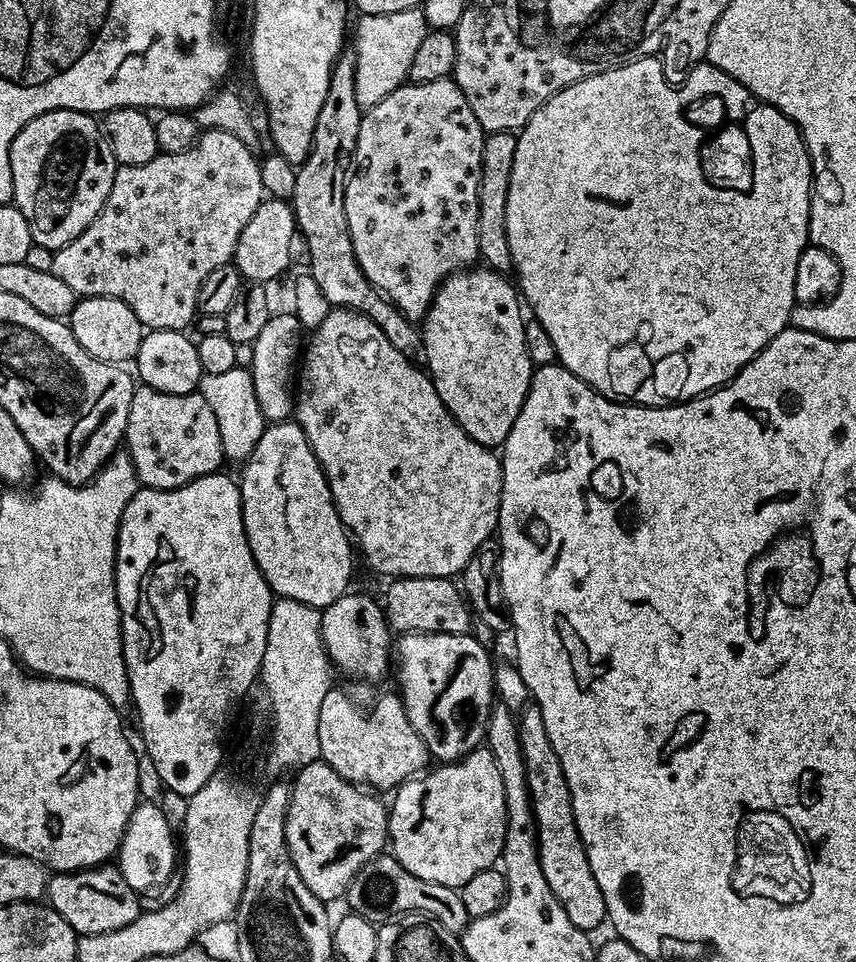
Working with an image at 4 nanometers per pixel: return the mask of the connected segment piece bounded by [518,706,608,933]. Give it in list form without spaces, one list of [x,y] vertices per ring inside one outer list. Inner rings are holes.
[[[529,706],[519,713],[518,723],[522,762],[526,766],[526,786],[530,790],[532,812],[536,815],[542,874],[546,874],[546,882],[550,882],[550,890],[554,890],[558,902],[562,902],[562,910],[566,910],[570,922],[588,933],[606,919],[608,911],[574,822],[570,786],[566,786],[566,774],[562,774],[562,762],[558,762],[558,754],[554,754],[554,746],[550,746],[550,734],[546,734],[546,726],[542,722],[542,710]]]

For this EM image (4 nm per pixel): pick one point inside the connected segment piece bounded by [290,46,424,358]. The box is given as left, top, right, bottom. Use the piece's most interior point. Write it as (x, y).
(318, 202)

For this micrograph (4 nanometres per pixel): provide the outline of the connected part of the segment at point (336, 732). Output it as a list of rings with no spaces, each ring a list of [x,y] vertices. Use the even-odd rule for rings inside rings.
[[[340,686],[332,687],[322,698],[318,713],[318,746],[320,759],[343,780],[372,790],[395,790],[430,764],[428,748],[418,730],[410,726],[404,702],[395,691],[375,696],[372,692],[347,692]]]

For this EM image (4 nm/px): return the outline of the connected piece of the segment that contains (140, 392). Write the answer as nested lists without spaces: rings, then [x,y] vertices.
[[[137,387],[132,393],[124,444],[136,471],[137,481],[145,488],[181,488],[206,474],[221,471],[220,463],[226,460],[214,411],[199,390],[190,394],[162,394],[153,388]]]

